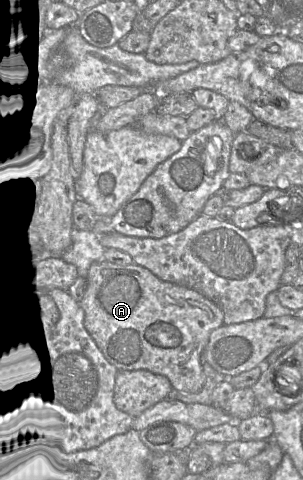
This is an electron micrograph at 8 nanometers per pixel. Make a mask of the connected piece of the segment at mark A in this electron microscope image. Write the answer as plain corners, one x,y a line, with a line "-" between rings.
105,259
96,261
90,266
85,278
87,280
87,289
80,303
84,311
84,325
108,362
119,371
148,370
154,374
165,376
171,382
173,389
180,392
197,393
203,388
205,374
201,364
201,355
208,343
211,332
224,325
224,313
217,304
195,290
161,280
148,269
135,263
133,265
118,265

